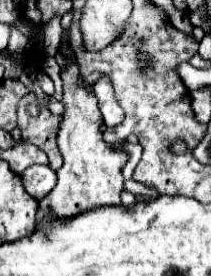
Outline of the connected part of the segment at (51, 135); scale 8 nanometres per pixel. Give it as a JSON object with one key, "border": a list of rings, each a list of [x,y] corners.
{"border":[[[27,93],[19,105],[17,105],[17,123],[21,127],[21,135],[27,143],[37,145],[39,149],[43,149],[49,157],[49,165],[57,171],[63,165],[63,157],[61,151],[57,147],[57,131],[61,125],[61,117],[55,117],[49,109],[47,109],[47,101],[41,101],[41,115],[39,117],[29,117],[25,107],[27,103],[31,103],[33,99],[37,99],[35,93]]]}

